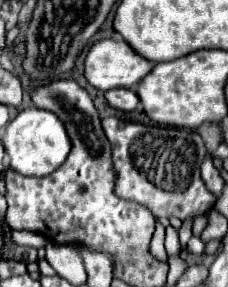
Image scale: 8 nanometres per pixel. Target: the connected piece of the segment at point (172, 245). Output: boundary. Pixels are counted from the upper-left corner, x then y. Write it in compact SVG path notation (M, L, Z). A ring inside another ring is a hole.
M173 227L166 228L165 249L169 256L179 255L181 246L179 243L178 231Z

